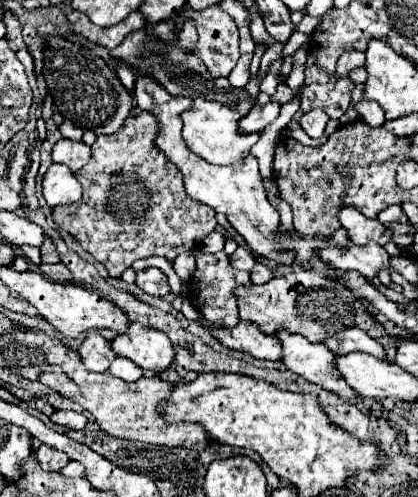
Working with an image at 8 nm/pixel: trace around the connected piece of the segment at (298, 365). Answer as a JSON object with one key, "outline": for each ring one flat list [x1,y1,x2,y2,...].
{"outline":[[277,329,275,335,283,347,281,361,289,371,327,391,337,393,347,401,355,399,355,391,347,387,345,379,341,377,341,373,337,373,337,367,333,365,335,355,325,345,311,345,309,341,305,341,305,337,289,333,287,329]]}

